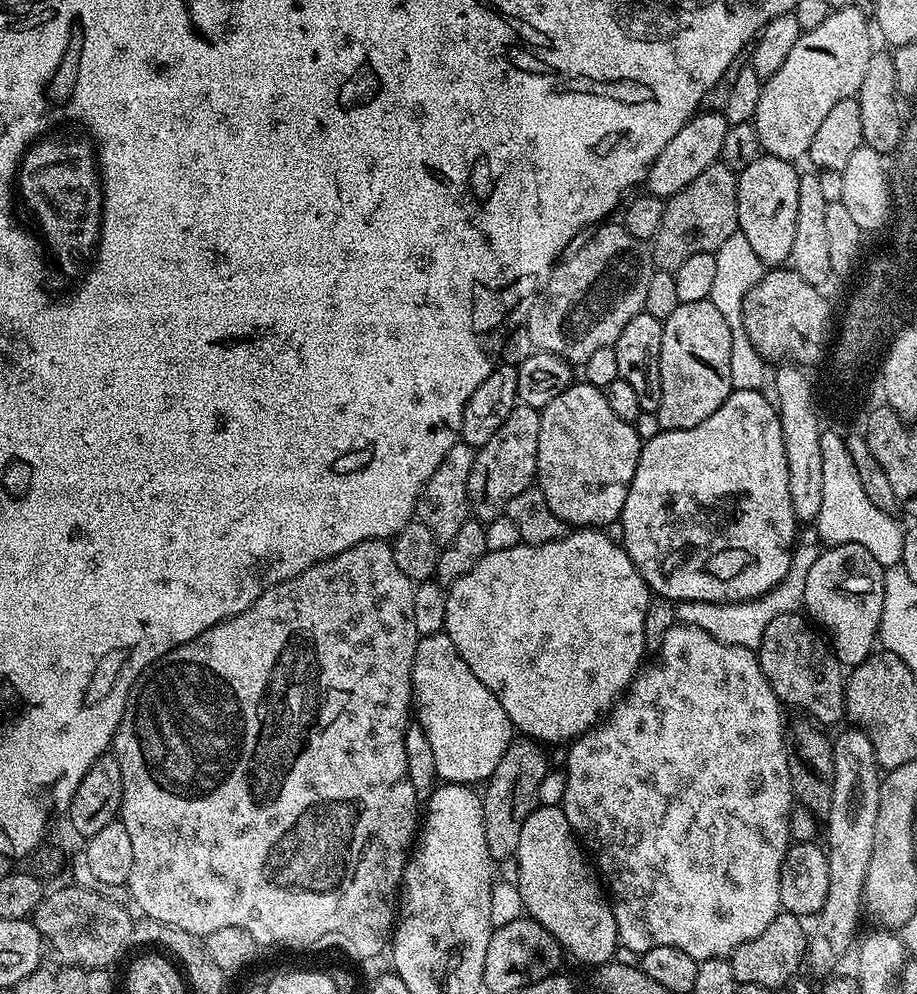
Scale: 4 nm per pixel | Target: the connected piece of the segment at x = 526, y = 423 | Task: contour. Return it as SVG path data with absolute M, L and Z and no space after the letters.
M517 403L494 436L478 449L468 479L468 507L477 521L487 522L505 515L510 501L522 494L522 490L533 487L538 466L539 425L539 411Z

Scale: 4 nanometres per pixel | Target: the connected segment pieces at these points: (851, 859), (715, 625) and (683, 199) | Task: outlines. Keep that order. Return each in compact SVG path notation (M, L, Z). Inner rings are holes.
M849 728L832 743L834 750L834 789L830 814L826 818L826 842L824 849L827 854L829 867L830 887L827 890L826 902L817 913L815 926L809 933L808 952L805 956L808 970L812 970L819 978L829 977L847 952L852 937L858 928L858 920L862 918L862 905L864 897L865 880L868 877L870 858L874 850L874 826L877 825L878 804L881 801L880 781L882 772L874 754L873 743L869 736L857 728Z
M805 525L797 531L796 544L792 549L790 570L782 582L758 599L742 600L738 603L708 603L694 602L693 600L679 601L676 605L675 619L679 623L692 625L695 628L706 630L716 641L726 645L738 645L752 651L759 649L762 635L766 627L779 614L788 614L799 611L804 605L806 577L812 566L817 562L824 545L813 525Z
M717 162L706 166L690 186L682 186L678 194L664 200L662 226L658 226L658 234L650 242L652 262L659 271L675 274L686 258L703 252L716 253L722 242L738 231L736 178L737 173L730 166Z

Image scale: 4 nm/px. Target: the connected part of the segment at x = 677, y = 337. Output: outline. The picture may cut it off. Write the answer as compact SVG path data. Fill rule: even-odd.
M711 300L686 302L663 320L662 330L662 402L654 414L661 429L677 432L698 426L726 402L733 392L730 378L730 326Z

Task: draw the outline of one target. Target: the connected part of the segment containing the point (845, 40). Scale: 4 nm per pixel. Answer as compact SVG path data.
M837 8L829 11L826 22L801 31L798 42L794 42L778 74L763 81L764 89L758 98L754 123L758 130L760 147L767 155L793 162L799 161L799 156L807 157L810 142L814 142L814 134L818 134L818 126L822 126L826 114L830 114L830 109L837 102L842 102L842 98L850 98L859 93L862 78L866 74L866 65L870 63L874 51L871 31L873 32L873 29L870 27L869 17L856 8Z

